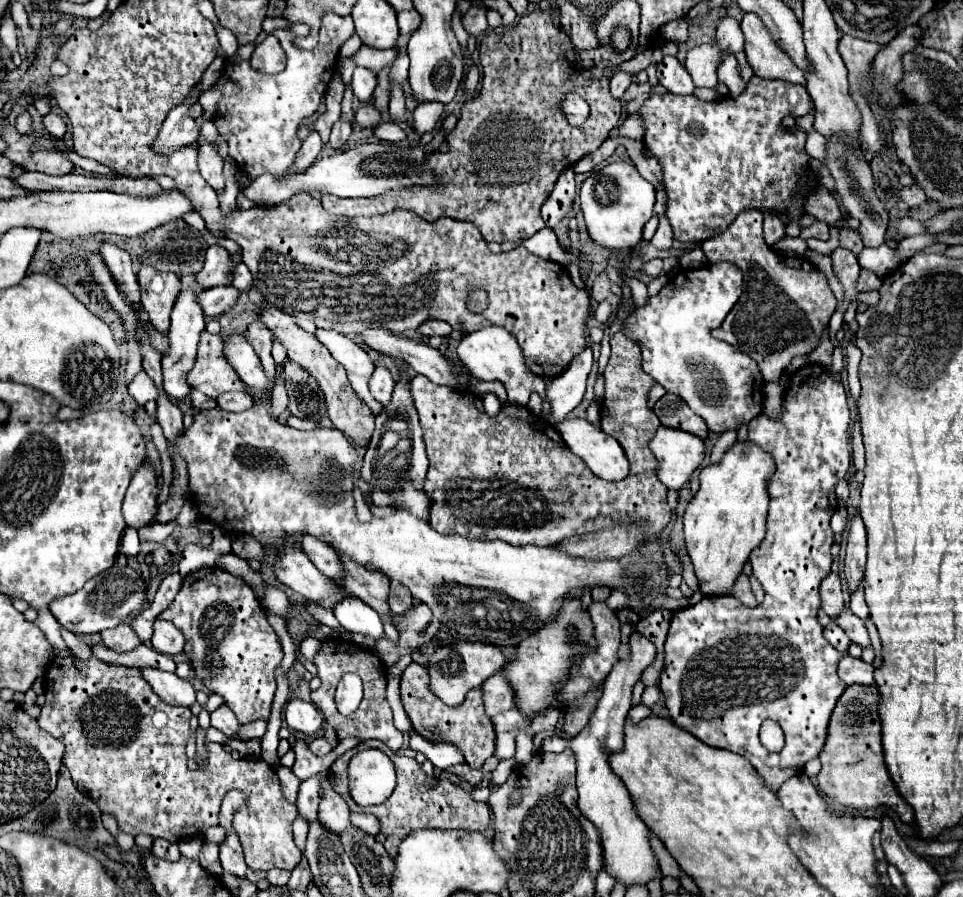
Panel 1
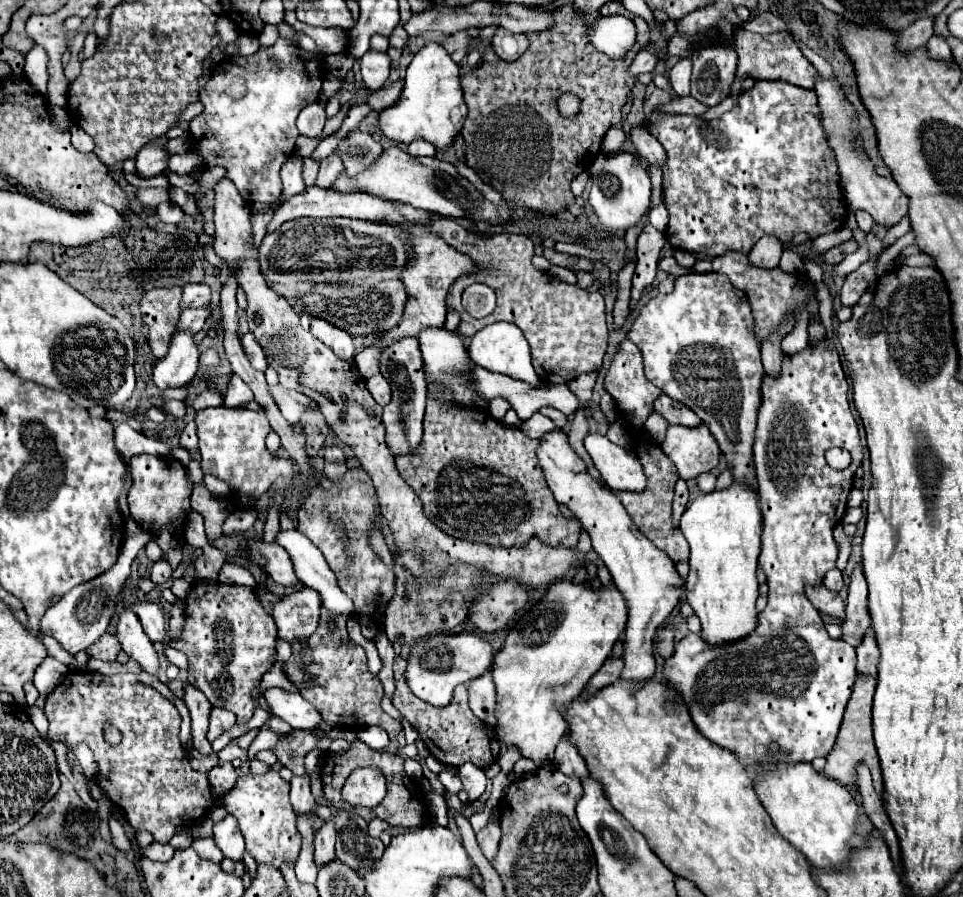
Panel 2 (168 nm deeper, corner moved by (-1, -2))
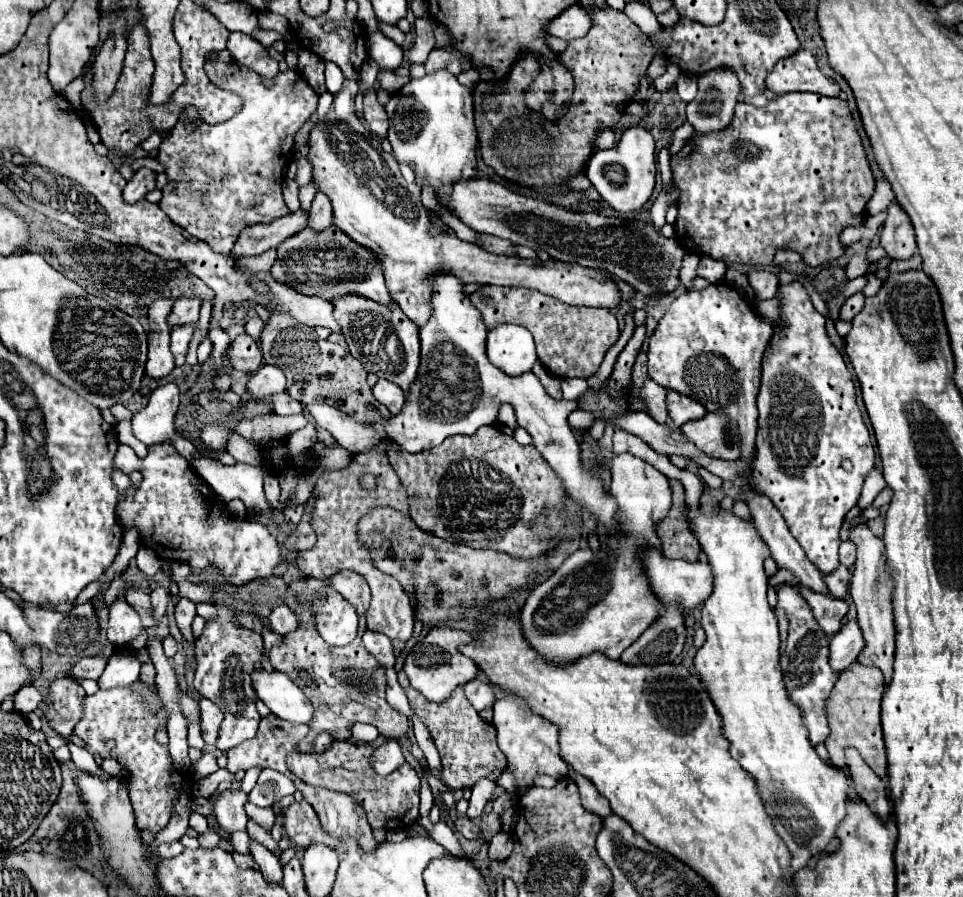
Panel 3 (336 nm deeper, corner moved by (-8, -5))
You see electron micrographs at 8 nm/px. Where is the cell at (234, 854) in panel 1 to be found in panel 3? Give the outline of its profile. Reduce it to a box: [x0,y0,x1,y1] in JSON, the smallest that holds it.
[214,790,248,832]

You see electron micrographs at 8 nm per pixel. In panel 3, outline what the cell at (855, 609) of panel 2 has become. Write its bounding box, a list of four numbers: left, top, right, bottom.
[830,620,864,672]

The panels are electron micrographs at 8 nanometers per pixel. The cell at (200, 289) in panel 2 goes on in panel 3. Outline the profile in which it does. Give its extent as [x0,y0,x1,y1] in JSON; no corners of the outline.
[168,298,200,326]

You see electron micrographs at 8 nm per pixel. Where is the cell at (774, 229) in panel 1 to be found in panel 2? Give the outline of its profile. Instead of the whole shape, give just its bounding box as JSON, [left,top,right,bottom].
[749,235,783,267]

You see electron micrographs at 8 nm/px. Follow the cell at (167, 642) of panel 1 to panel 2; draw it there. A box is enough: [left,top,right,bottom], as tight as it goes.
[133,603,167,645]

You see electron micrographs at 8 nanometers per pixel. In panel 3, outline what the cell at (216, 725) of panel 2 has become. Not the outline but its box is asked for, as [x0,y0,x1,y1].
[200,700,222,744]

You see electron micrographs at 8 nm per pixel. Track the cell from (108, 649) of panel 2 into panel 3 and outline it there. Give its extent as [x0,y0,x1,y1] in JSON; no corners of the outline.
[66,656,106,680]

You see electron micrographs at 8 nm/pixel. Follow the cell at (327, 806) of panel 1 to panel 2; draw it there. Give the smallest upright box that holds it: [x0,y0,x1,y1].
[315,821,337,867]

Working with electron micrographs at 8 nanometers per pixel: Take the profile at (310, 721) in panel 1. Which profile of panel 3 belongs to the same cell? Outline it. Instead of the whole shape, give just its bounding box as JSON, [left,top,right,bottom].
[252,666,312,724]

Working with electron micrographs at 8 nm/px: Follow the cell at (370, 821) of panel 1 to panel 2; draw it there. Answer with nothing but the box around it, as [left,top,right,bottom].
[369,819,399,837]

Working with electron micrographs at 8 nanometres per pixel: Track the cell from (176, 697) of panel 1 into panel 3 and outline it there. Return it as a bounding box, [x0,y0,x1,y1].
[108,600,142,646]

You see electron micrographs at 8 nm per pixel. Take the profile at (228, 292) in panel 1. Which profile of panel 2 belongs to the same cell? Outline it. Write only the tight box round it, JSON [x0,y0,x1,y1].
[177,307,211,331]

